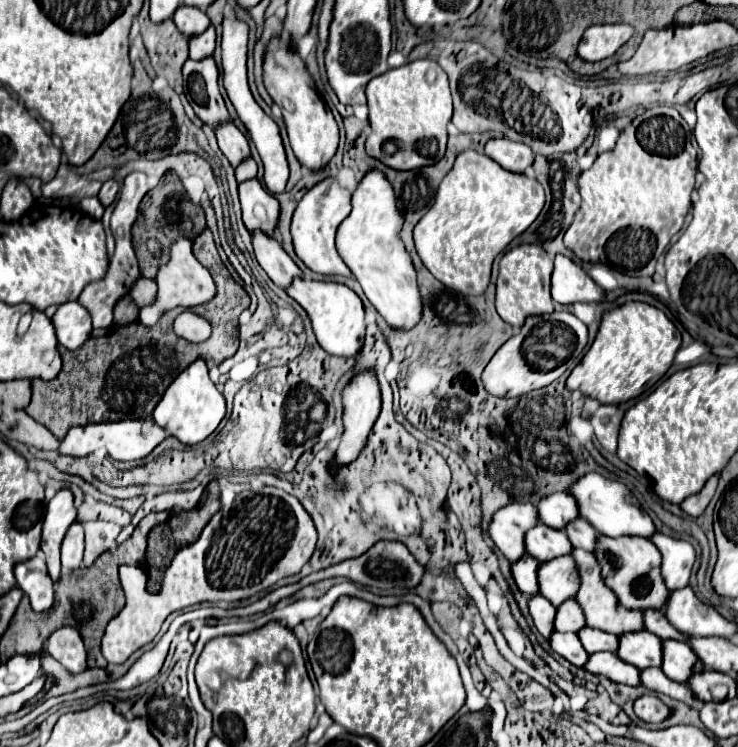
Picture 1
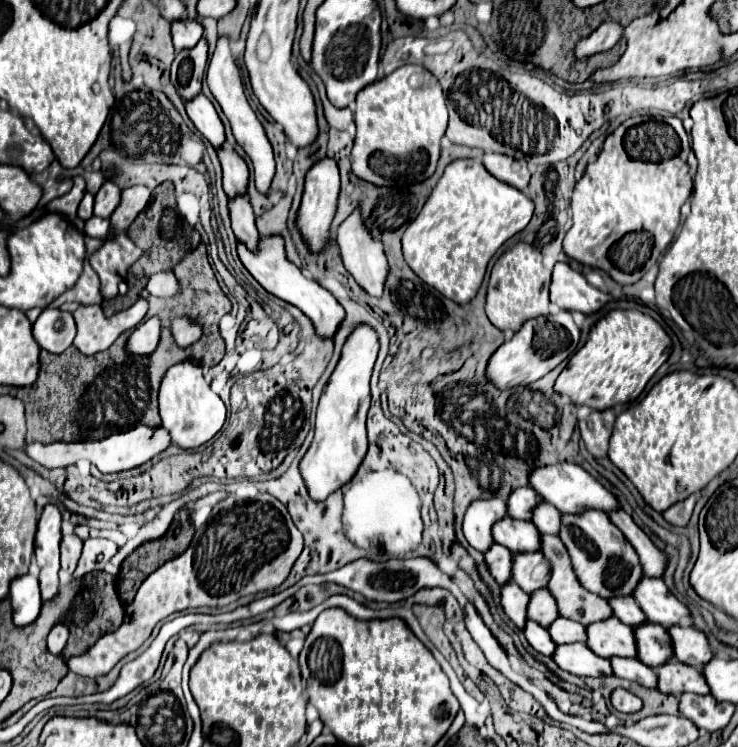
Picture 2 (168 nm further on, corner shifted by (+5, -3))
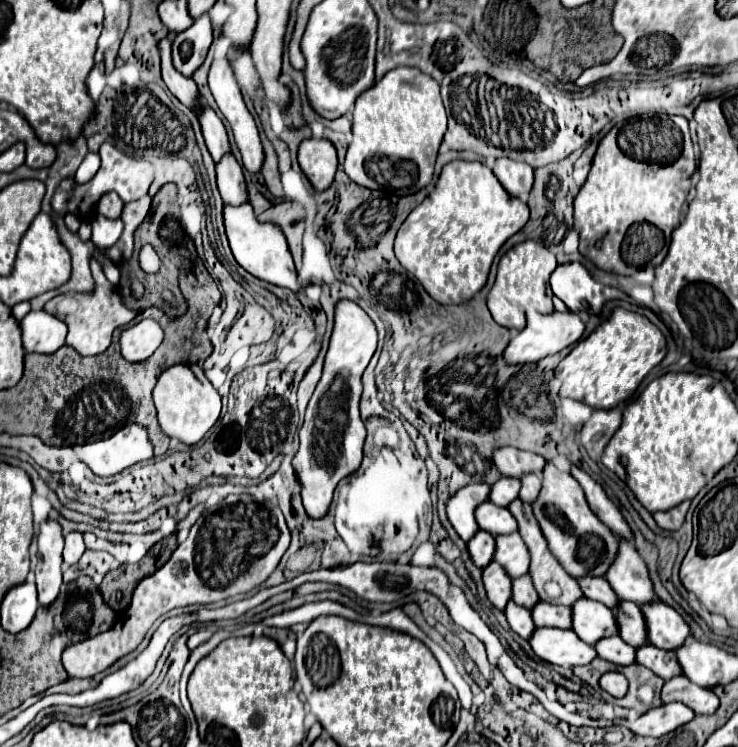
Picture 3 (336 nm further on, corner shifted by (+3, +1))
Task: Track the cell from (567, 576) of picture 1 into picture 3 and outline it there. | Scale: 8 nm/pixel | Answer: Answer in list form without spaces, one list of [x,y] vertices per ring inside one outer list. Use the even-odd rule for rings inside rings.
[[[516,532],[510,536],[496,536],[494,560],[502,564],[502,568],[506,568],[508,576],[512,578],[526,576],[530,572],[530,552],[526,550],[522,536]]]

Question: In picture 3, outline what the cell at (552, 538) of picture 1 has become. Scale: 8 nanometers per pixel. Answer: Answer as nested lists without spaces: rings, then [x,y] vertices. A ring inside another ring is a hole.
[[[486,502],[486,504],[478,506],[476,520],[478,520],[478,526],[482,530],[490,532],[492,536],[518,532],[518,522],[514,520],[514,516],[506,508],[500,508],[492,502]]]

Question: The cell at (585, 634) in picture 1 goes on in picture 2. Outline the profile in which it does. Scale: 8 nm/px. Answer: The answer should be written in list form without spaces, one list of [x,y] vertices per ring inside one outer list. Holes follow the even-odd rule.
[[[562,618],[554,620],[548,628],[548,634],[556,644],[570,644],[570,642],[586,642],[586,630],[582,624],[576,624],[574,620]]]

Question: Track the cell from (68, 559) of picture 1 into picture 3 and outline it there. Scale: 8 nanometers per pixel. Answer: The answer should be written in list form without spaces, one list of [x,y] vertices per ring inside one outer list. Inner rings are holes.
[[[70,532],[66,536],[66,546],[64,546],[64,564],[66,566],[72,566],[80,560],[80,556],[84,554],[86,546],[84,546],[84,540],[82,540],[82,534],[80,532]]]

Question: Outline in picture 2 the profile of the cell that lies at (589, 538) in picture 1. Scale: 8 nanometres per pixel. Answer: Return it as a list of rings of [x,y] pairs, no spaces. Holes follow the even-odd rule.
[[[540,500],[536,508],[532,508],[532,522],[540,532],[548,532],[556,536],[560,528],[560,512],[546,500]]]

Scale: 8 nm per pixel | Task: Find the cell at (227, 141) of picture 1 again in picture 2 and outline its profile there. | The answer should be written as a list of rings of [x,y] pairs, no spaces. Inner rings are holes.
[[[202,94],[202,96],[194,96],[192,100],[184,102],[186,114],[188,118],[192,118],[192,124],[196,126],[196,130],[214,146],[222,146],[224,144],[224,126],[212,106],[212,102]]]

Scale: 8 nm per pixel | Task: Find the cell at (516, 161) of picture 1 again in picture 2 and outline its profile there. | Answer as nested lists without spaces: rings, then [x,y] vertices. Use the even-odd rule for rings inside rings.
[[[486,152],[484,154],[484,166],[500,182],[506,182],[506,184],[526,192],[526,186],[528,186],[528,180],[530,180],[530,172],[528,172],[528,166],[526,166],[524,160],[516,160],[516,158],[504,156],[504,154]]]

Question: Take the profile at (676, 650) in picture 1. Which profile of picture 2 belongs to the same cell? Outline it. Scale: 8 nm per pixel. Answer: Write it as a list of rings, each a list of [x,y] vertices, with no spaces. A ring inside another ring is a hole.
[[[646,620],[644,624],[638,624],[634,630],[636,630],[636,652],[640,662],[648,664],[650,668],[656,668],[674,658],[670,638],[664,626]]]

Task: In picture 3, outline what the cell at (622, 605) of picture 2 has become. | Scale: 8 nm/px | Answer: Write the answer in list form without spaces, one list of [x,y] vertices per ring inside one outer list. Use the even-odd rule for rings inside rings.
[[[582,578],[582,580],[578,580],[578,584],[580,584],[586,598],[598,600],[616,612],[620,600],[618,600],[616,592],[612,590],[612,586],[604,578]]]

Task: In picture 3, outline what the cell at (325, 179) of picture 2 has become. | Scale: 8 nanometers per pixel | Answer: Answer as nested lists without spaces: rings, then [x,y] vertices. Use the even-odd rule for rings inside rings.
[[[310,138],[304,140],[298,148],[298,162],[314,190],[324,192],[332,186],[336,170],[338,170],[338,156],[336,148],[328,140]]]

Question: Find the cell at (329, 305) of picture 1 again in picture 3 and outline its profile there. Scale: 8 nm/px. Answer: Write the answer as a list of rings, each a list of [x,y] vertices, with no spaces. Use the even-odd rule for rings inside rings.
[[[242,204],[238,208],[224,206],[224,224],[226,224],[226,236],[230,242],[232,254],[244,270],[248,270],[252,276],[256,276],[264,282],[270,282],[274,286],[290,288],[292,292],[302,290],[302,286],[298,284],[298,272],[296,272],[294,260],[292,260],[292,254],[288,250],[286,238],[278,224],[258,222],[250,204]]]

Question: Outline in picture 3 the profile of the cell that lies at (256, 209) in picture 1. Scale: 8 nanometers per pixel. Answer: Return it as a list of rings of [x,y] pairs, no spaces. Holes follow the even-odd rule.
[[[204,108],[204,114],[198,120],[202,126],[202,134],[204,134],[208,152],[212,154],[214,162],[220,162],[222,156],[230,154],[230,140],[228,140],[222,120],[216,116],[216,112],[212,108]]]

